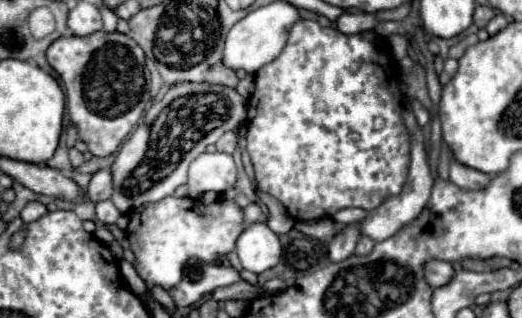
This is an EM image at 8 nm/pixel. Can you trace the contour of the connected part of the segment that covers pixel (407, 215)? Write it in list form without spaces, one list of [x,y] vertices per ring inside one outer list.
[[[404,107],[402,111],[404,123],[412,135],[412,163],[410,163],[410,173],[408,173],[408,181],[404,185],[404,189],[400,191],[398,197],[388,197],[380,207],[376,207],[372,213],[368,213],[368,217],[360,223],[360,233],[368,235],[372,241],[384,241],[392,235],[396,235],[396,231],[400,231],[400,227],[406,227],[408,223],[412,223],[414,219],[418,219],[418,215],[424,211],[424,207],[428,205],[430,199],[430,191],[434,185],[434,179],[430,175],[430,167],[428,167],[428,159],[426,159],[426,151],[422,145],[422,129],[418,127],[412,111],[408,107]]]

